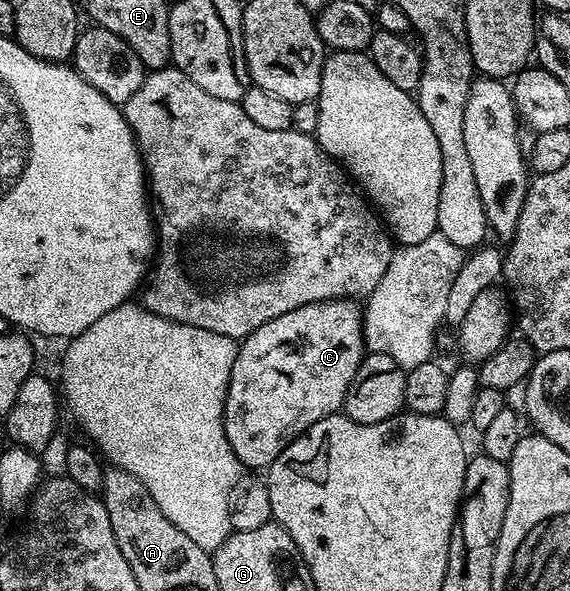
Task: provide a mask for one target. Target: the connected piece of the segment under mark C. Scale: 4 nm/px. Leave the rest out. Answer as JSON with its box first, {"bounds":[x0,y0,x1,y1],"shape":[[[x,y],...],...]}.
{"bounds":[224,298,365,469],"shape":[[[352,298],[347,300],[323,300],[320,303],[298,306],[298,310],[290,310],[290,314],[282,314],[278,318],[266,322],[266,326],[258,326],[258,330],[254,330],[250,335],[239,341],[236,357],[234,358],[234,370],[230,374],[230,386],[224,403],[224,433],[234,450],[234,454],[240,459],[241,465],[245,469],[268,469],[276,461],[278,454],[282,454],[282,450],[286,450],[286,446],[290,446],[290,442],[294,442],[310,426],[314,426],[314,422],[322,422],[322,418],[337,415],[343,409],[346,390],[350,390],[350,382],[354,382],[354,374],[360,363],[363,362],[365,355],[362,308]]]}

